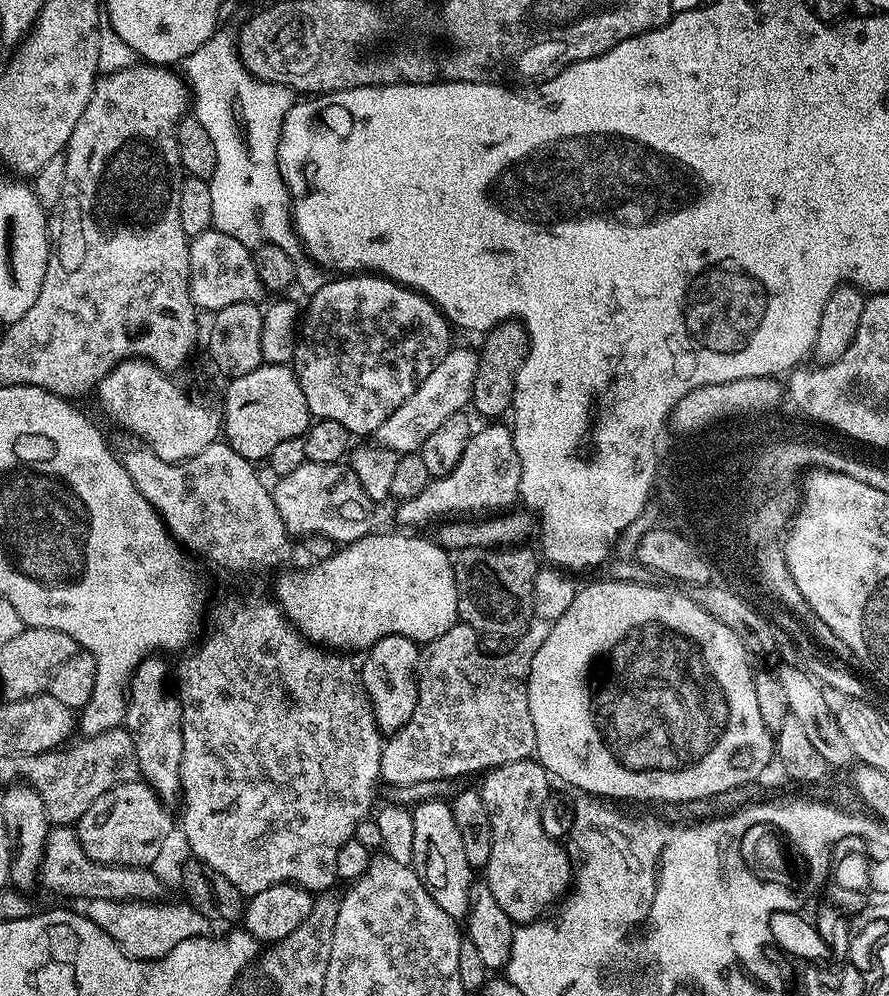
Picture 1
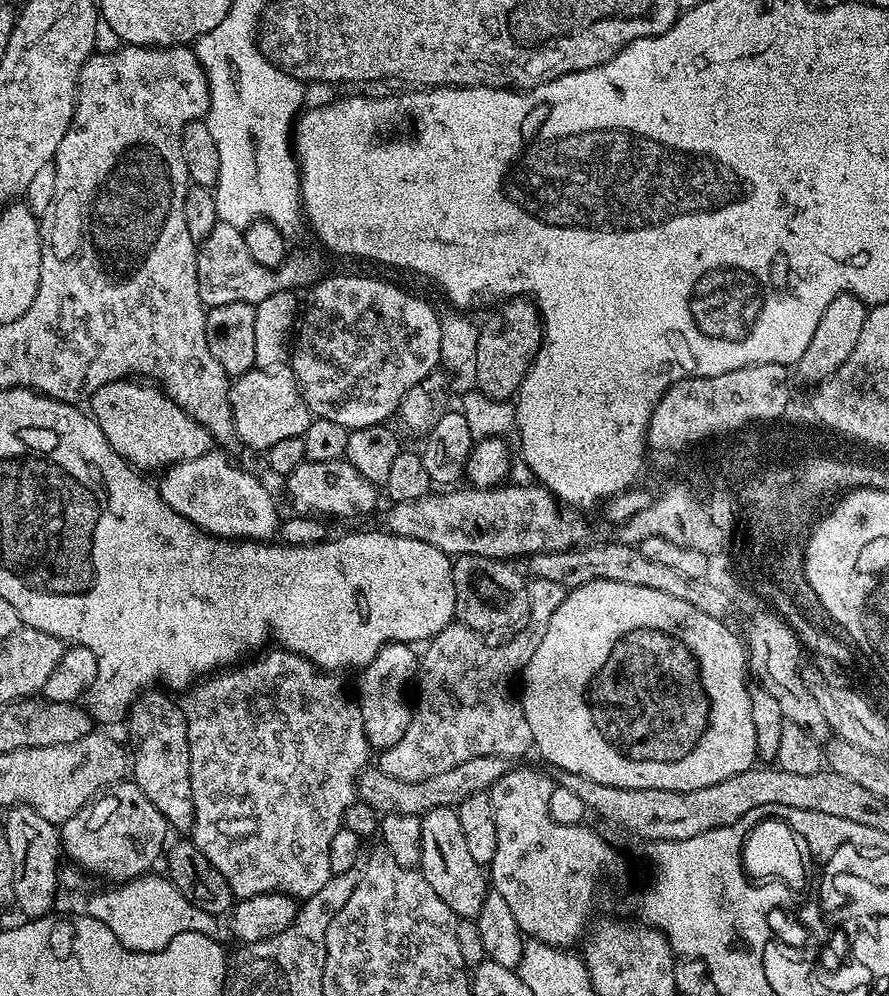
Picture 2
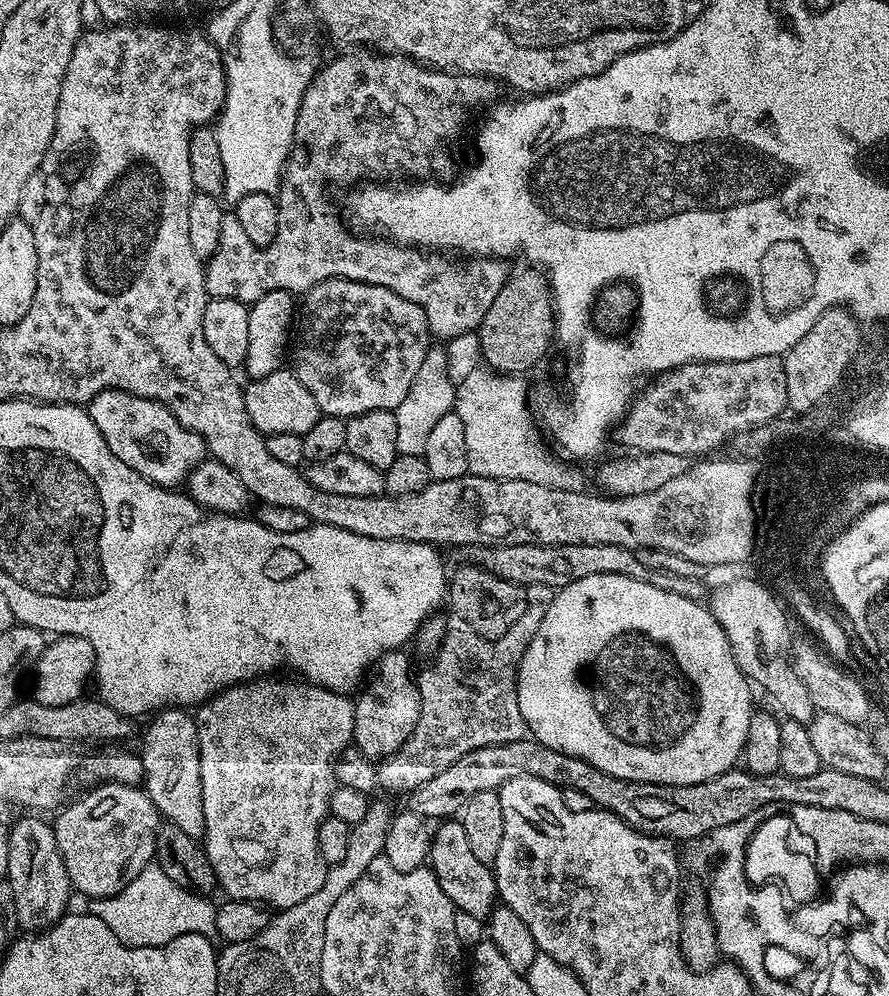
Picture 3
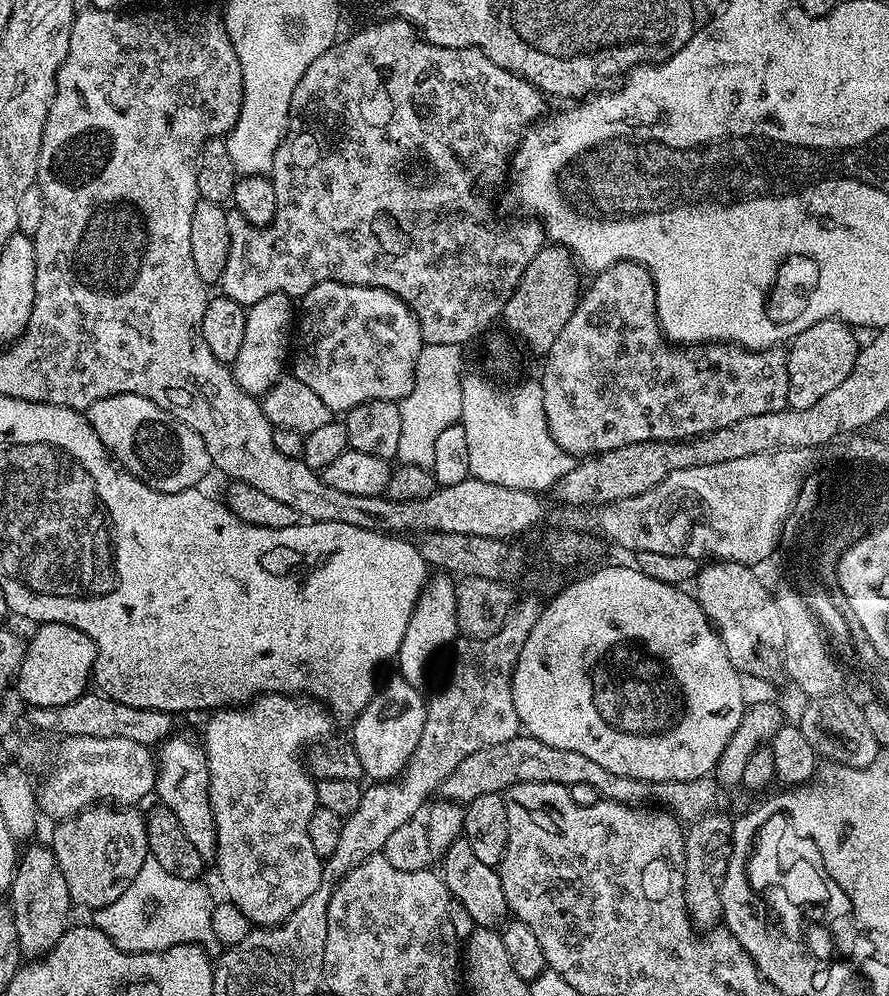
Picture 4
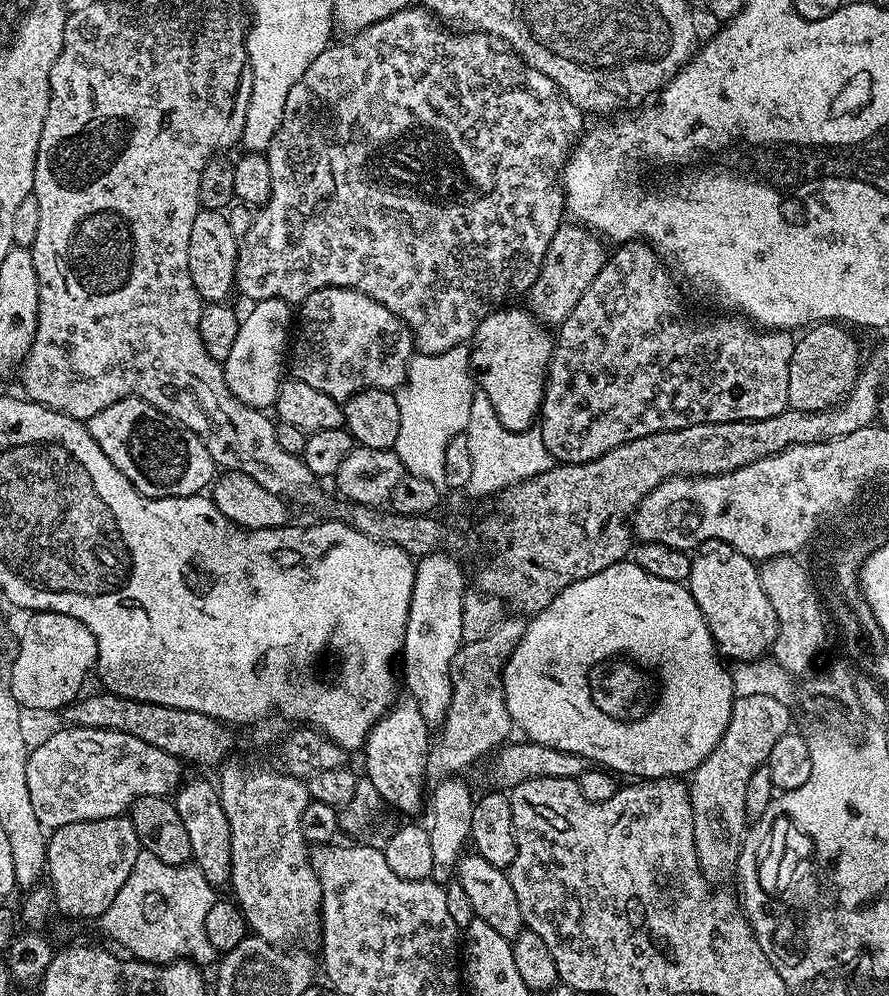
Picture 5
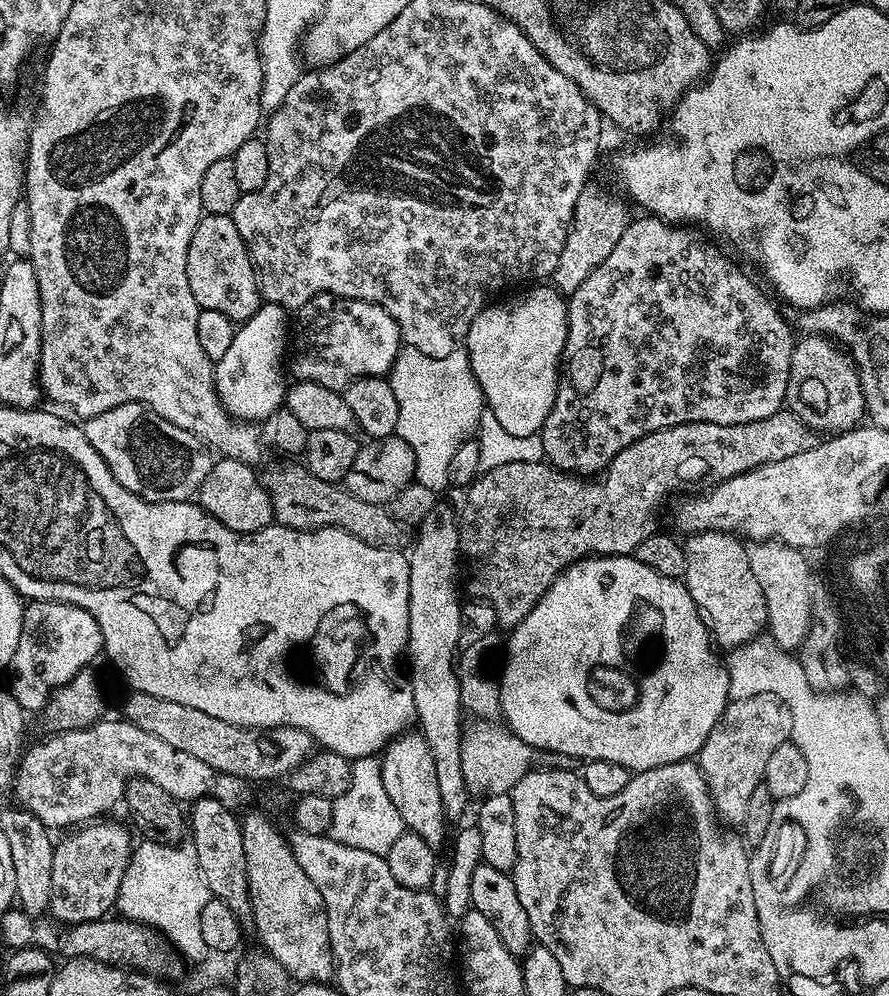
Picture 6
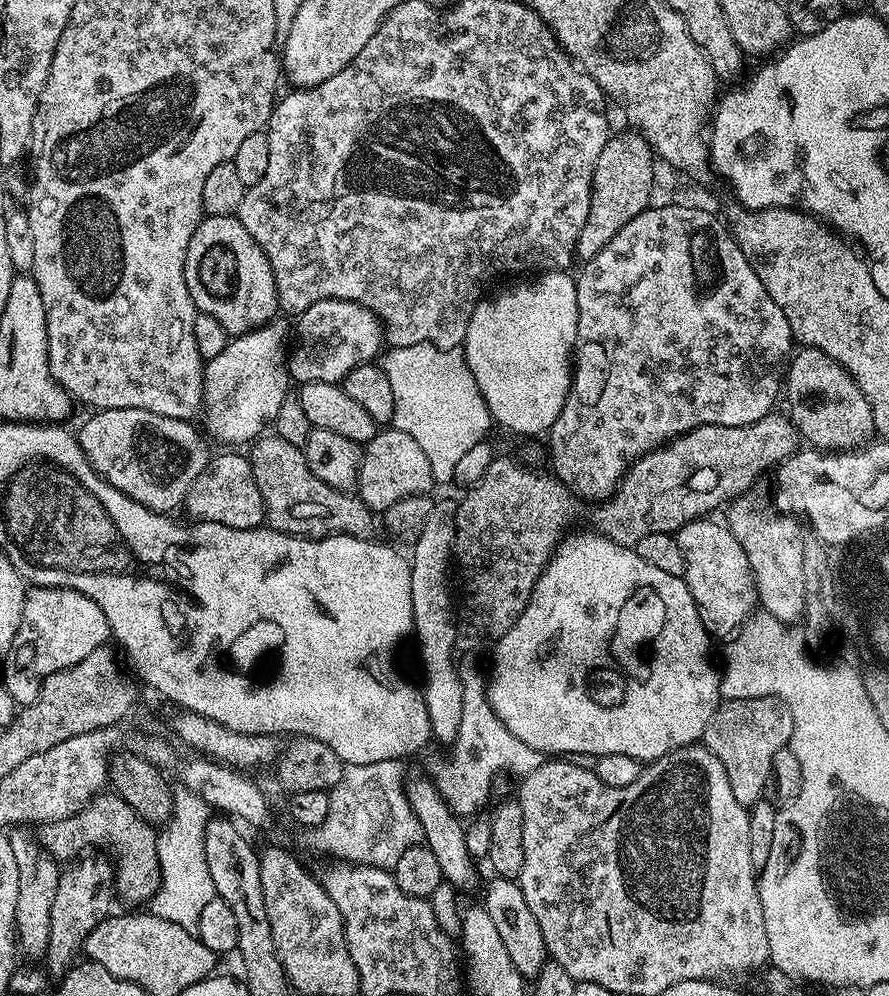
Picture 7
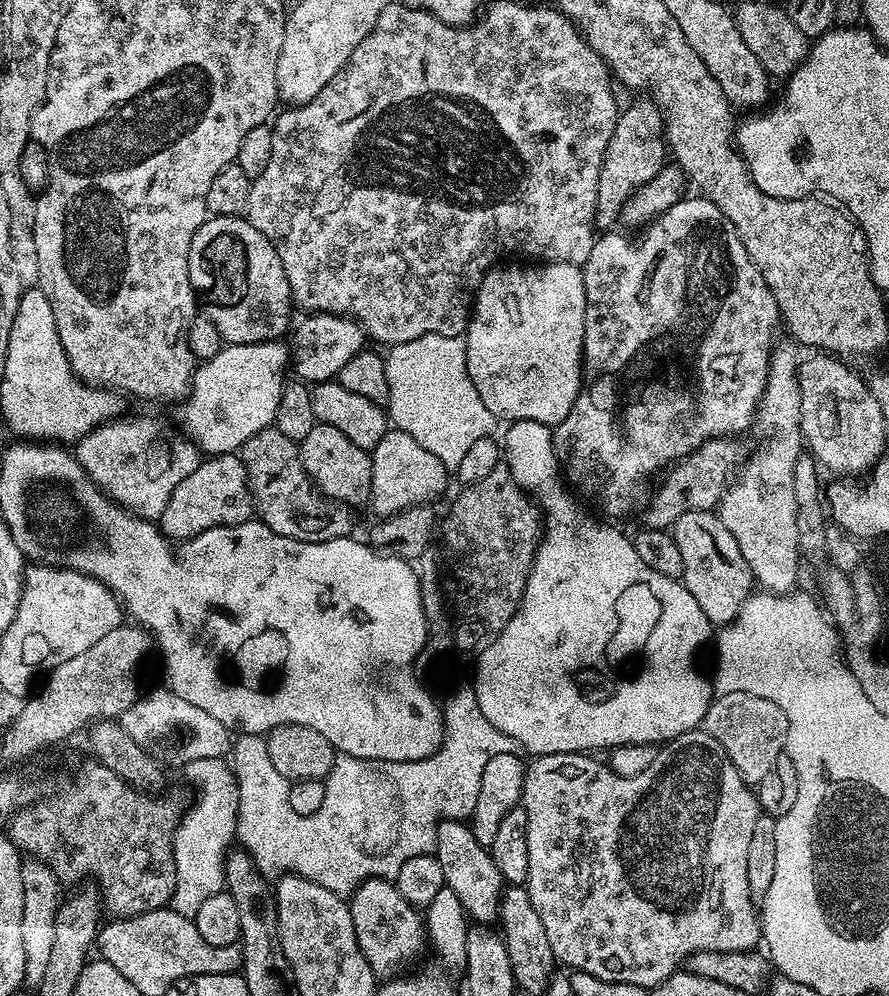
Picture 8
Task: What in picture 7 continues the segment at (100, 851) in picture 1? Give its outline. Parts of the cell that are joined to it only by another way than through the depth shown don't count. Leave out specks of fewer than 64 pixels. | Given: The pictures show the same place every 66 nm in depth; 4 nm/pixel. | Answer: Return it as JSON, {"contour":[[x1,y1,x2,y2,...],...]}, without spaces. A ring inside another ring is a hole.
{"contour":[[104,854,81,855,61,871,54,903,50,906,48,951,42,957,42,964,45,964,43,967,49,977,63,978,72,965,77,963,86,934,90,934,90,930,94,930,94,926,98,926,98,922,102,922,113,911,115,882,116,869,113,861]]}

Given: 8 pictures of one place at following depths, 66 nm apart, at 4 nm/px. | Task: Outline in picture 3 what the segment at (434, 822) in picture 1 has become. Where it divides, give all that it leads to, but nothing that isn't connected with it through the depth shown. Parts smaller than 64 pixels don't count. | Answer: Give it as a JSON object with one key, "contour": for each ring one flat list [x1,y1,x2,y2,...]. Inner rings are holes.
{"contour":[[448,818,435,825,432,834,432,849,428,851,430,867,436,873,438,886,446,890,446,898,456,907,457,912,465,912,474,918,487,921,488,915,498,903,496,877,489,865,478,862,462,830,459,819]]}

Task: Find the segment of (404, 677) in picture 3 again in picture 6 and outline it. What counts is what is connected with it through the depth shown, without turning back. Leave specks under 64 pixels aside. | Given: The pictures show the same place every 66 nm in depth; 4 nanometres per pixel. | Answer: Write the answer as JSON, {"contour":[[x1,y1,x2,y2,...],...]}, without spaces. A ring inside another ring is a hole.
{"contour":[[409,730,403,736,397,736,384,749,379,762,386,794,390,794,390,802,394,802,398,814,402,814,405,829,418,834,418,838,422,838,426,846,443,849,446,817,439,794,434,755,430,754,426,738,416,730]]}

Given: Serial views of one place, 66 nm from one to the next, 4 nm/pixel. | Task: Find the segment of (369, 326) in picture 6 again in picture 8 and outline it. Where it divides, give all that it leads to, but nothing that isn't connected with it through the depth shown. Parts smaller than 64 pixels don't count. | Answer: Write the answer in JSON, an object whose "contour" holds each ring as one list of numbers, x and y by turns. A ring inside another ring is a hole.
{"contour":[[313,312,303,317,305,320,300,325,295,325,294,331,291,333,290,339,290,368,294,373,297,372,299,379,312,384,323,384,325,380,336,380,339,377,342,366,346,366,346,362,350,362,350,358,354,358,354,354,365,351,366,333,359,324,350,316,334,316,330,312]]}

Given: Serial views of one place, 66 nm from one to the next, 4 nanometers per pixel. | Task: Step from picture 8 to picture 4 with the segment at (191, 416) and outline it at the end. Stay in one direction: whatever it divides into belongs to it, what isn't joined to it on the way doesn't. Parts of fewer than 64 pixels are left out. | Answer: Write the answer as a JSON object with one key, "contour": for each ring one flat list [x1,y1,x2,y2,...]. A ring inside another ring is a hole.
{"contour":[[281,292,278,294,266,294,266,298,262,298,262,302,251,304,247,309,247,314,246,334,242,338,242,347,238,350,238,358,235,364,231,365,232,377,238,382,238,386,242,386,242,390,246,390,251,396,260,398,263,397,264,393,271,390,278,377,285,371,286,352,284,356,284,347,287,344,289,347,290,337,294,332,294,300,293,297,282,294]]}

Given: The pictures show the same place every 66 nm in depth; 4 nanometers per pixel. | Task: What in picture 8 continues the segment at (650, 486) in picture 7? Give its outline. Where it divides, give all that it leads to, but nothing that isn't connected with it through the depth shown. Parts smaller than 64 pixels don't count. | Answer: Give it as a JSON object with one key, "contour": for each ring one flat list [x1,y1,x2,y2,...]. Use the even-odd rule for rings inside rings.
{"contour":[[739,439,707,440,691,456,685,456,683,460,671,465,663,473,664,485,657,492,653,491,647,501,647,527,668,530,684,512,706,512,715,509,745,455,743,446,736,440]]}

